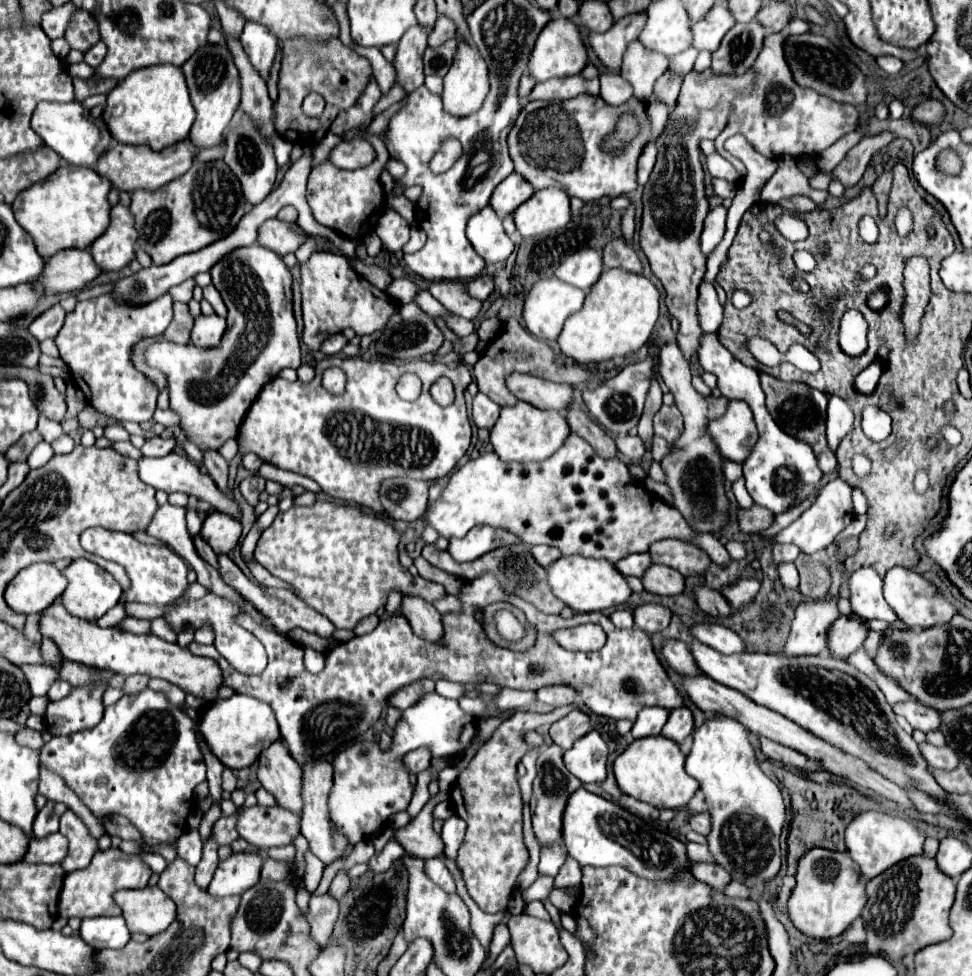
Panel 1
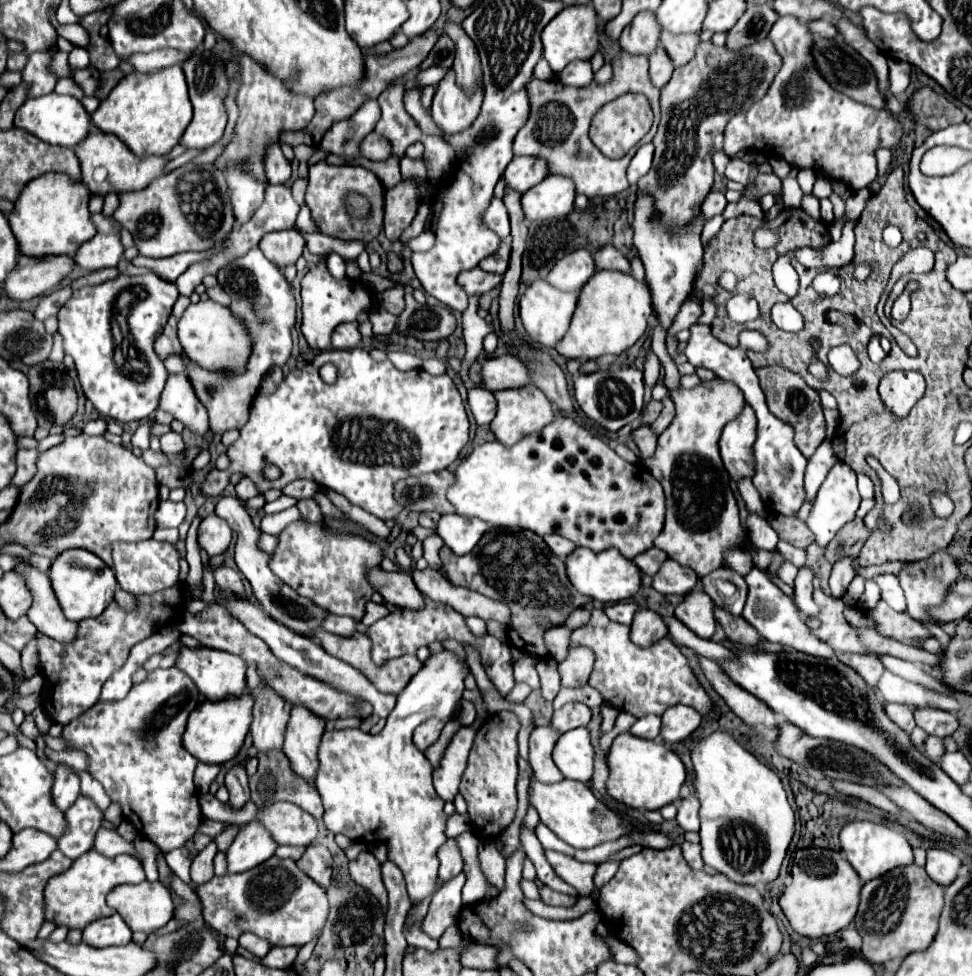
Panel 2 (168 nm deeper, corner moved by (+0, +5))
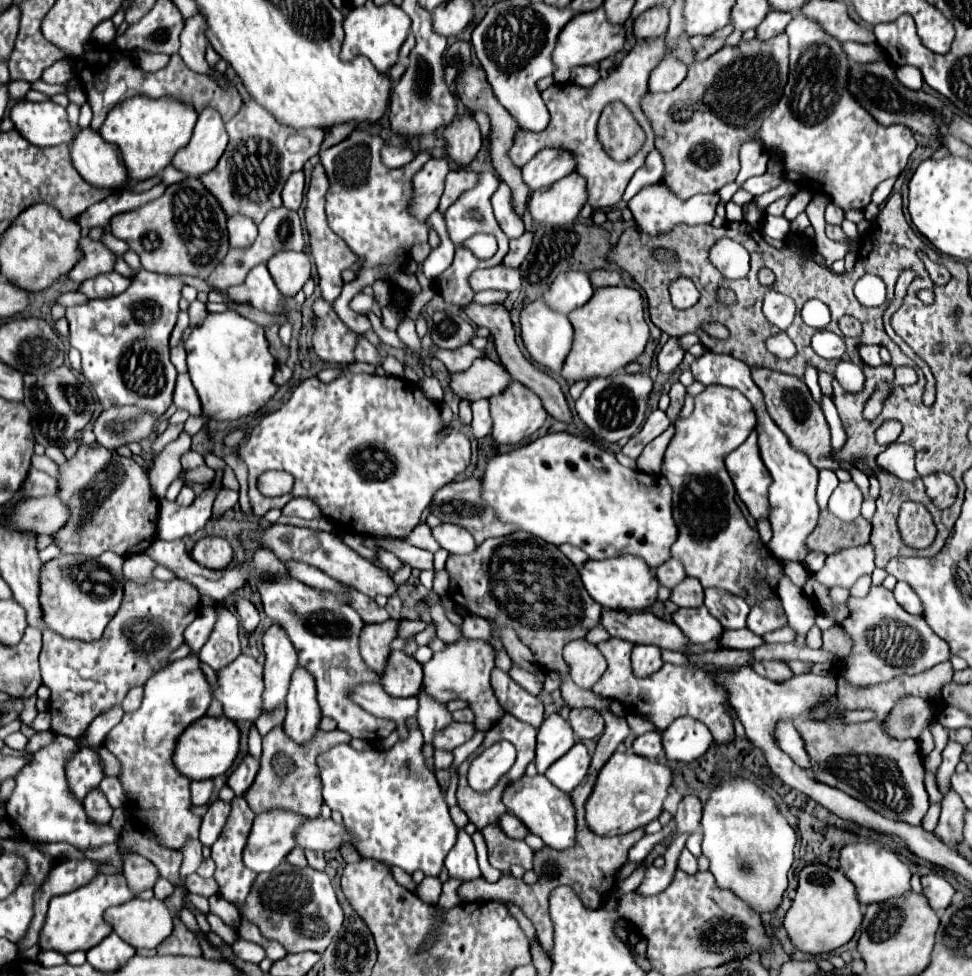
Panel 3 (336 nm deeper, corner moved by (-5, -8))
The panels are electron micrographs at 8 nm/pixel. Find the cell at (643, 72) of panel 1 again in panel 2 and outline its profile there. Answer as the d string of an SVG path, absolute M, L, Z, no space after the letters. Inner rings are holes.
M638 13L634 17L634 21L622 31L622 37L620 37L620 47L632 55L646 55L648 57L648 55L656 53L658 43L660 43L660 27L654 21L654 13Z

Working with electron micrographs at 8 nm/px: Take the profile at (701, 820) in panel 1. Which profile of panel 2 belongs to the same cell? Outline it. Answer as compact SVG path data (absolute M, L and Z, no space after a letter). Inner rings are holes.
M696 797L682 799L682 805L678 807L676 821L684 831L698 831L700 829L700 815L698 815L700 803Z

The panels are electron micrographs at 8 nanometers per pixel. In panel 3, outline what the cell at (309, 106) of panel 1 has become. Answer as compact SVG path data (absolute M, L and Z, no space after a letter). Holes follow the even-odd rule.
M251 98L243 104L239 114L225 124L225 130L229 134L225 154L219 164L199 180L217 198L221 208L225 208L227 218L241 212L255 220L255 224L259 224L269 210L281 206L281 190L285 180L295 170L301 170L303 164L319 152L325 138L325 132L319 128L295 130L279 124Z

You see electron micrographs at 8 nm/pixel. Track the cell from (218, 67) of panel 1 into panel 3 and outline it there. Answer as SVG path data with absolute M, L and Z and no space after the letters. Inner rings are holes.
M205 108L199 114L189 144L177 150L173 166L185 176L201 176L209 172L227 146L227 132L221 116L213 108Z

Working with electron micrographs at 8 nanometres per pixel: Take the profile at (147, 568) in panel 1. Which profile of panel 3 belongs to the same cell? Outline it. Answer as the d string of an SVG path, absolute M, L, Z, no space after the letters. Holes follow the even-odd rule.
M145 552L137 554L137 556L127 556L125 564L123 564L123 574L127 580L137 580L137 582L145 582L151 578L151 570L155 568L155 560L151 560Z

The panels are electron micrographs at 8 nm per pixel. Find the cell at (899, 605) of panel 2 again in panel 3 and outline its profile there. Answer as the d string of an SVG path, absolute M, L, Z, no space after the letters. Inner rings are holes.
M897 582L897 586L895 586L893 592L895 592L897 602L899 602L907 612L911 612L911 614L921 614L921 600L919 600L919 596L913 592L913 588L909 588L909 584Z

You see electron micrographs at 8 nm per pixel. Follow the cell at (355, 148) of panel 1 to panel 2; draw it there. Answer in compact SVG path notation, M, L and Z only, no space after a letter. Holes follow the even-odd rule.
M368 133L360 143L360 155L370 161L384 161L390 157L390 143L378 133Z

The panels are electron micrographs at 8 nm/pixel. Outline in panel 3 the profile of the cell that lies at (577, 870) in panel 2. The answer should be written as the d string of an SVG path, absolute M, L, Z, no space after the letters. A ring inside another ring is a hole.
M487 824L481 830L487 850L489 850L489 862L497 870L509 870L513 864L531 870L533 866L533 850L523 842L509 838L497 824Z

